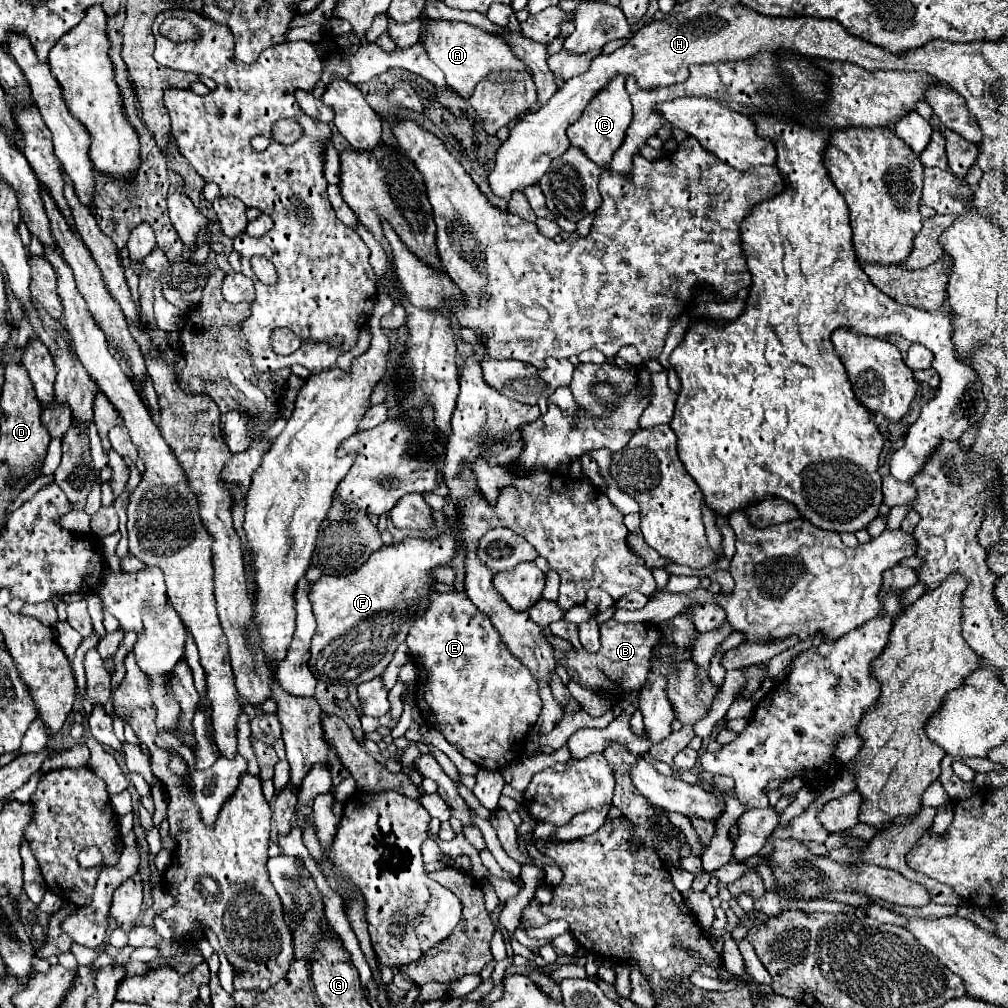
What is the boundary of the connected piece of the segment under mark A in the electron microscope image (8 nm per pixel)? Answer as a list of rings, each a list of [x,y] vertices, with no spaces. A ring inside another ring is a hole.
[[[425,19],[419,43],[423,45],[429,59],[445,73],[447,85],[461,97],[471,97],[475,85],[495,69],[525,69],[525,65],[513,57],[511,49],[499,35],[491,35],[463,21]]]

